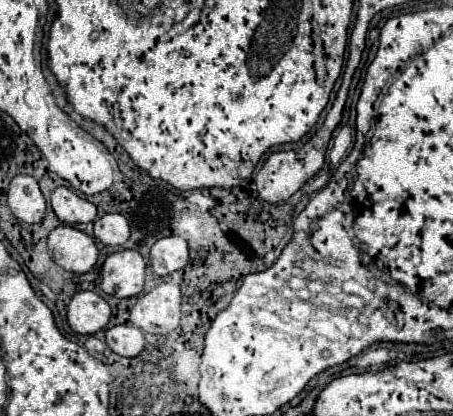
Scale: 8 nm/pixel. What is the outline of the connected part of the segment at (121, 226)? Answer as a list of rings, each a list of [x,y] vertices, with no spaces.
[[[107,213],[95,221],[95,237],[105,245],[123,245],[129,239],[129,223],[119,213]]]

